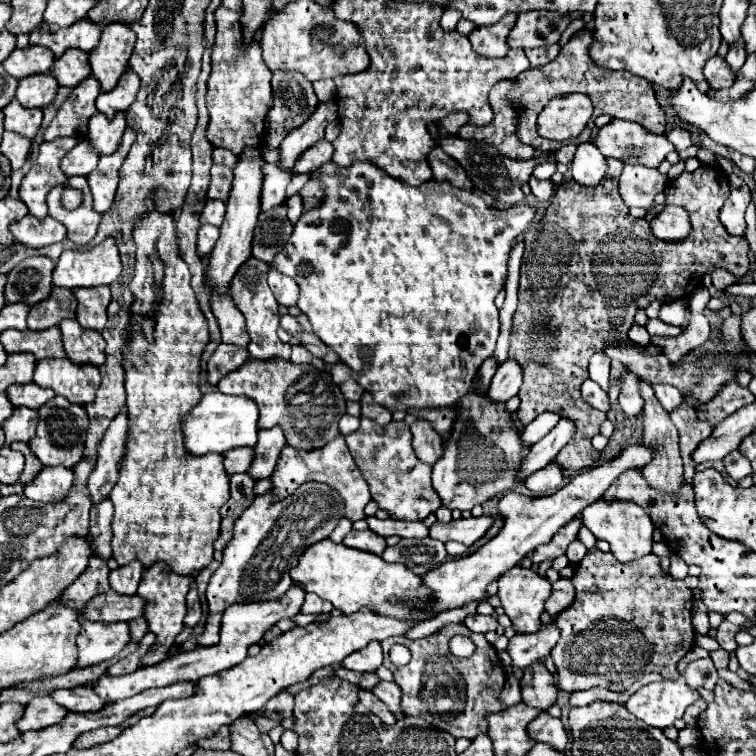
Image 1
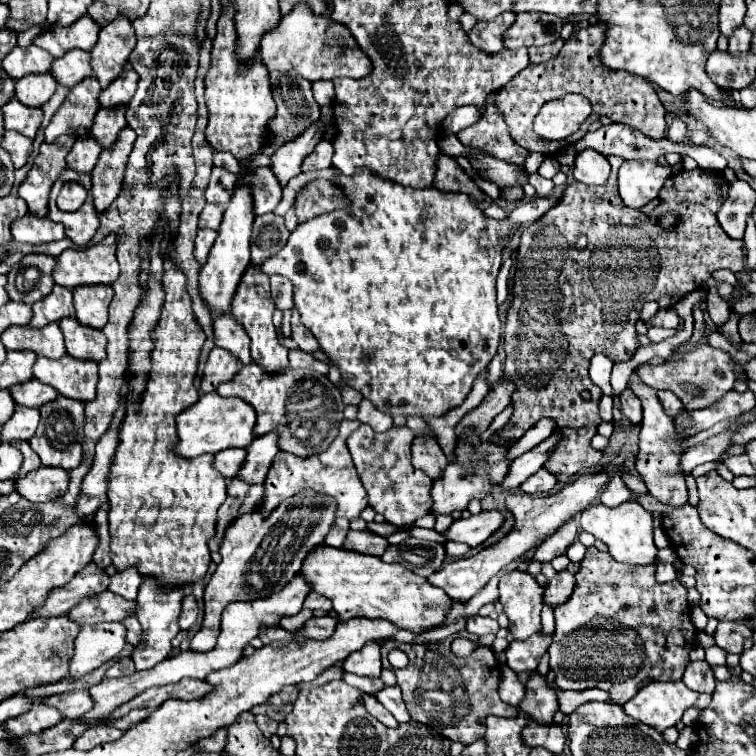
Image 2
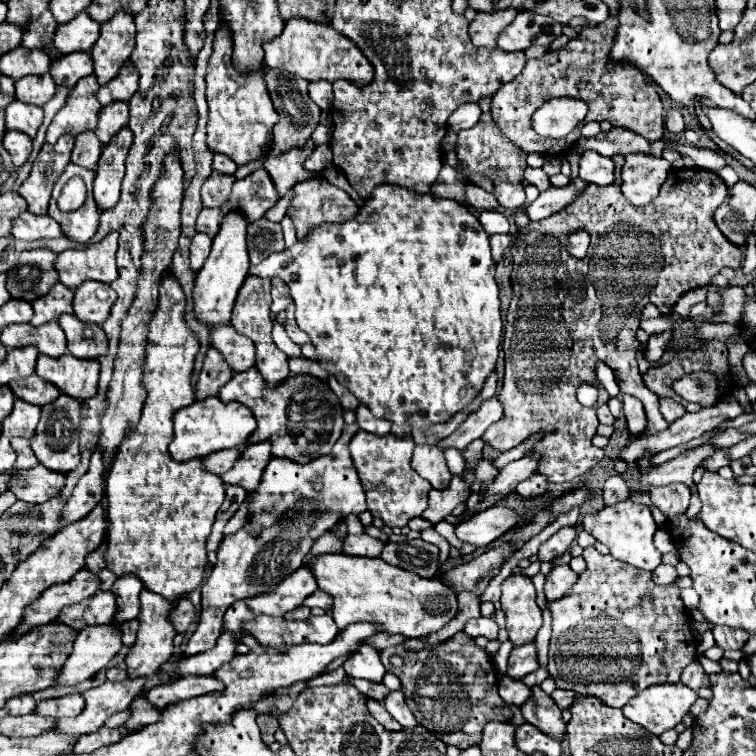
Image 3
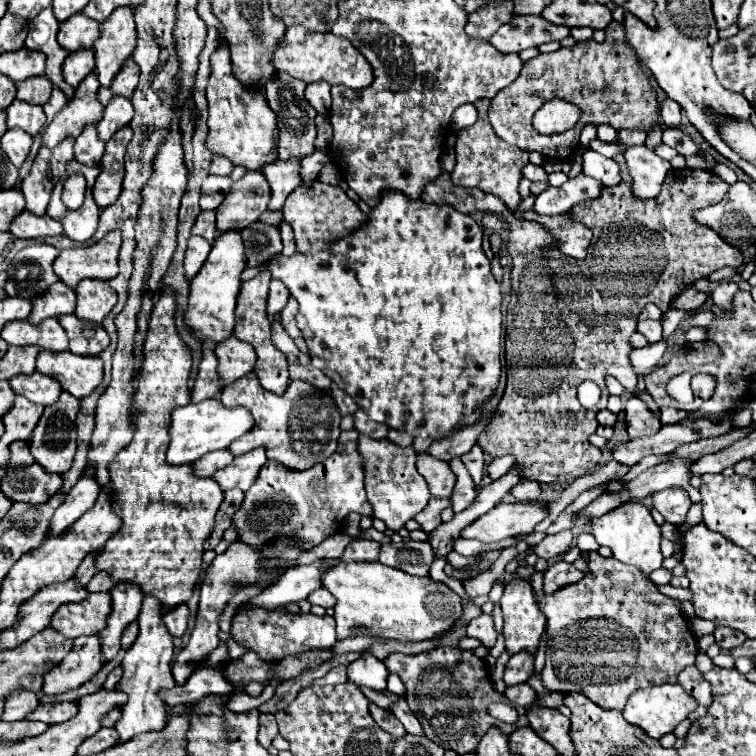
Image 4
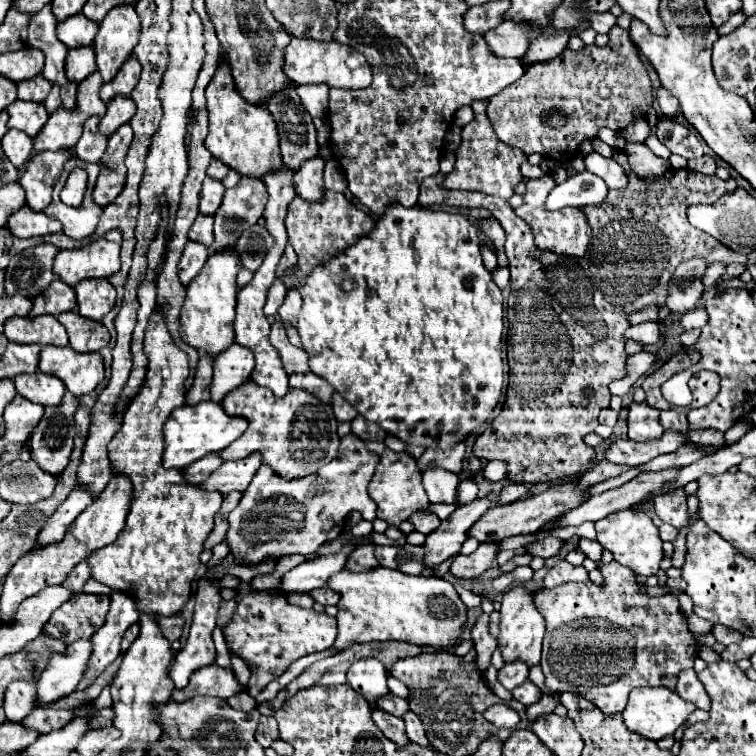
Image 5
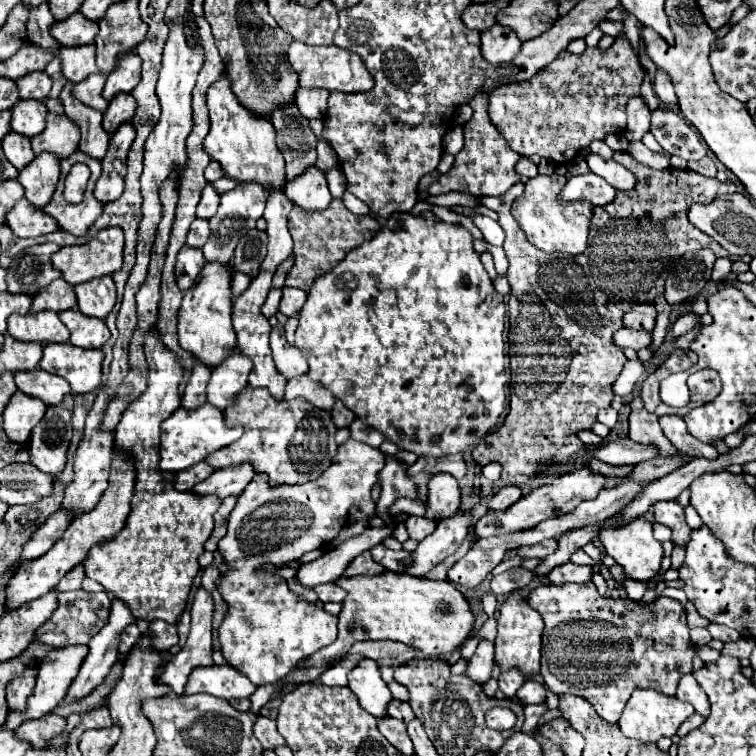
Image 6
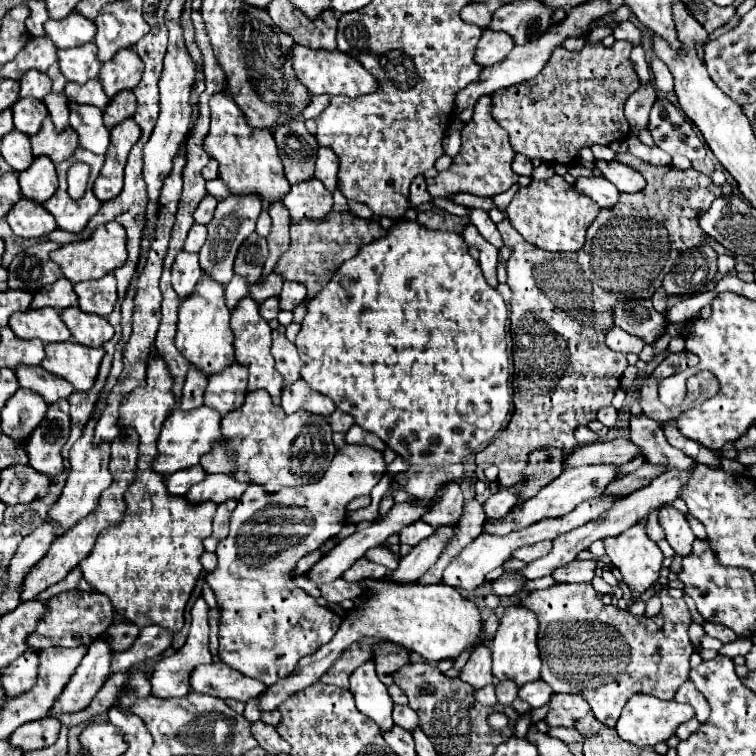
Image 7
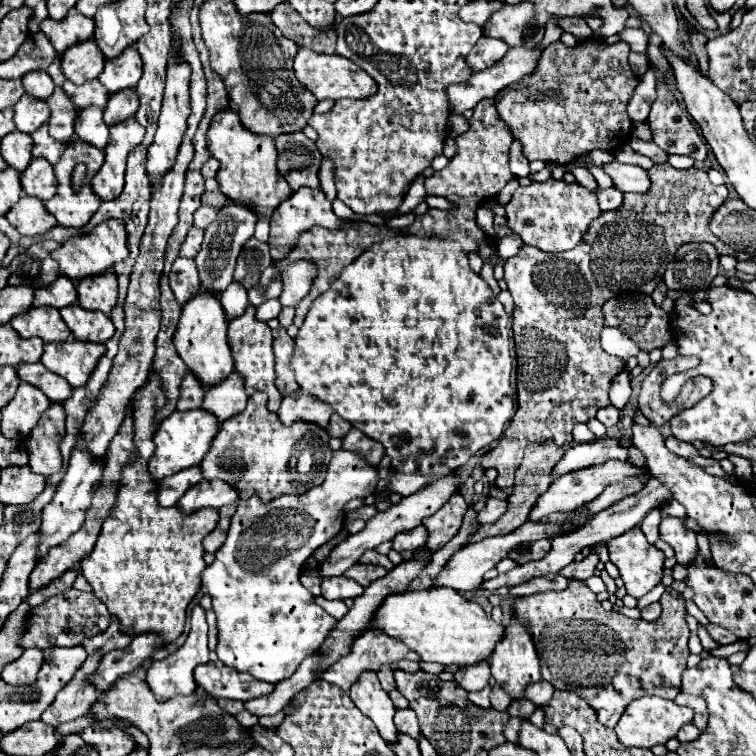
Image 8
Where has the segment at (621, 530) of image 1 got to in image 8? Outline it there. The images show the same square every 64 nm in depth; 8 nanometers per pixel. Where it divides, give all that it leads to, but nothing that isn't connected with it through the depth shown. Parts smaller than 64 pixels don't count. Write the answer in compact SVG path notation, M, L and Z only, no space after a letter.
M638 526L628 530L626 534L618 536L616 540L608 540L606 546L608 546L610 562L620 570L620 578L624 582L624 588L632 598L638 600L644 594L648 594L656 584L660 584L660 580L664 576L664 560L666 560L666 556L646 540L646 536L642 534L642 530Z

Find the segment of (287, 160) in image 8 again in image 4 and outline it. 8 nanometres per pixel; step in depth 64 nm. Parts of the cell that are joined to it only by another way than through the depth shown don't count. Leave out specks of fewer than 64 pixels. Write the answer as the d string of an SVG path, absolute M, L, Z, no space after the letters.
M280 72L276 74L274 82L266 84L266 100L270 102L270 108L274 110L276 118L278 118L278 158L280 160L302 160L304 156L312 154L316 150L314 140L316 140L316 110L308 104L308 100L304 98L304 82L300 80L290 80L288 74Z

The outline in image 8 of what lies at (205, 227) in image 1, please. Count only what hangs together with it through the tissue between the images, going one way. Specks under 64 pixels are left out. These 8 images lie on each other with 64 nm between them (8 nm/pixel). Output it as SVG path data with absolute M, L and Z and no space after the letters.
M178 258L170 270L170 288L180 306L184 306L200 290L196 264L190 258Z

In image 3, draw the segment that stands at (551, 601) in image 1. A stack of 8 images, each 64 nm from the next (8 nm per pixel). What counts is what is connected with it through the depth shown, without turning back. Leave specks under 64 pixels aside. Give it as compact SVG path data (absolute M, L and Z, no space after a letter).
M560 564L560 566L554 566L550 570L550 574L546 576L546 598L548 600L558 600L560 596L564 596L578 580L578 574L572 572L572 568L568 564Z

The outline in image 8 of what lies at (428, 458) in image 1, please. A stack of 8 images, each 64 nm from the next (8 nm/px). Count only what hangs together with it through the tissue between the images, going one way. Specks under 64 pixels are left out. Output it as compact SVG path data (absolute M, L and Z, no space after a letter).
M454 494L434 516L424 518L424 526L428 530L426 546L432 548L432 552L444 548L452 536L458 534L462 526L462 518L468 510L468 504L460 494Z

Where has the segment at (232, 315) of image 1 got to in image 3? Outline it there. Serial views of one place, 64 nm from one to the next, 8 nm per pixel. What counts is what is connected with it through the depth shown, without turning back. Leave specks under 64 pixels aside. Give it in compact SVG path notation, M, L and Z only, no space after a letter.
M230 324L222 328L220 326L212 328L210 334L212 334L212 346L224 356L232 374L244 372L254 366L256 352L254 352L252 340L238 334Z

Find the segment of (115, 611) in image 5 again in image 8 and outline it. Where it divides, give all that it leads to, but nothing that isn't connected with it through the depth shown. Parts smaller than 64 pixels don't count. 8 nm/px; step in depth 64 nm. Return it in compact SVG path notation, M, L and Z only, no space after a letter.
M90 654L84 662L84 666L76 672L74 680L56 696L56 700L46 708L46 712L40 716L40 720L52 728L58 728L64 722L76 720L84 714L88 714L92 702L98 696L98 690L86 680L92 672L98 668L98 660L102 654Z

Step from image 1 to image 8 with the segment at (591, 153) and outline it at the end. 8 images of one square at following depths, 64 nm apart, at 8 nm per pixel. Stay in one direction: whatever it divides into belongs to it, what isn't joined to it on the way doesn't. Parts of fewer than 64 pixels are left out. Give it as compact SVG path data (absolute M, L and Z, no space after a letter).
M618 160L606 164L604 172L612 178L614 186L620 192L646 192L652 184L652 180L644 168L632 166L632 164L620 164Z

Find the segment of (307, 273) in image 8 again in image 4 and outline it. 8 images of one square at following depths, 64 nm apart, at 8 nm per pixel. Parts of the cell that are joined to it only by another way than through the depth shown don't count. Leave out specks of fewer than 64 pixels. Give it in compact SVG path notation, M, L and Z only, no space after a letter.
M290 296L290 300L288 300L288 304L284 306L284 310L280 312L280 316L282 316L282 326L284 326L284 330L290 334L290 338L298 338L300 336L300 330L296 328L296 314L298 314L298 304L296 304L296 300Z

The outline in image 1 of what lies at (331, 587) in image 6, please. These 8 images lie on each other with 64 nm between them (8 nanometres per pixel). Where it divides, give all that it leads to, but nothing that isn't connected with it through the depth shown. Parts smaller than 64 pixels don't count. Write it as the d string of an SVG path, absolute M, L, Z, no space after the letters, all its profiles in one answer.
M306 594L306 600L302 604L302 614L320 614L320 616L324 616L330 610L332 610L332 606L326 600L322 600L320 596Z

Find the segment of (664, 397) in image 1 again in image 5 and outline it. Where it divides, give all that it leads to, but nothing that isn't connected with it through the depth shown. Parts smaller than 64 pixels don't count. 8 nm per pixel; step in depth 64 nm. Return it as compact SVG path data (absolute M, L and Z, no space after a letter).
M664 410L660 412L660 424L664 430L672 430L676 434L686 434L688 432L688 420L684 412L678 410Z

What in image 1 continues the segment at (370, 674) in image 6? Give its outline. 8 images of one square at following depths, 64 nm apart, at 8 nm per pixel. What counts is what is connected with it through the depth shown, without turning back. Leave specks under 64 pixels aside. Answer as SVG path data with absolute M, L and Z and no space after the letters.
M370 642L366 648L352 652L348 658L344 658L342 666L354 672L376 672L382 664L382 648L380 642Z

